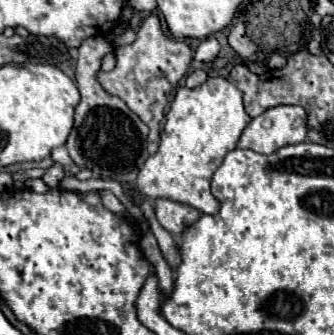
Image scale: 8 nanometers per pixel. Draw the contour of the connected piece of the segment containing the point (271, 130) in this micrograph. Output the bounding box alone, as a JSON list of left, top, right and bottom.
[237,106,307,154]

